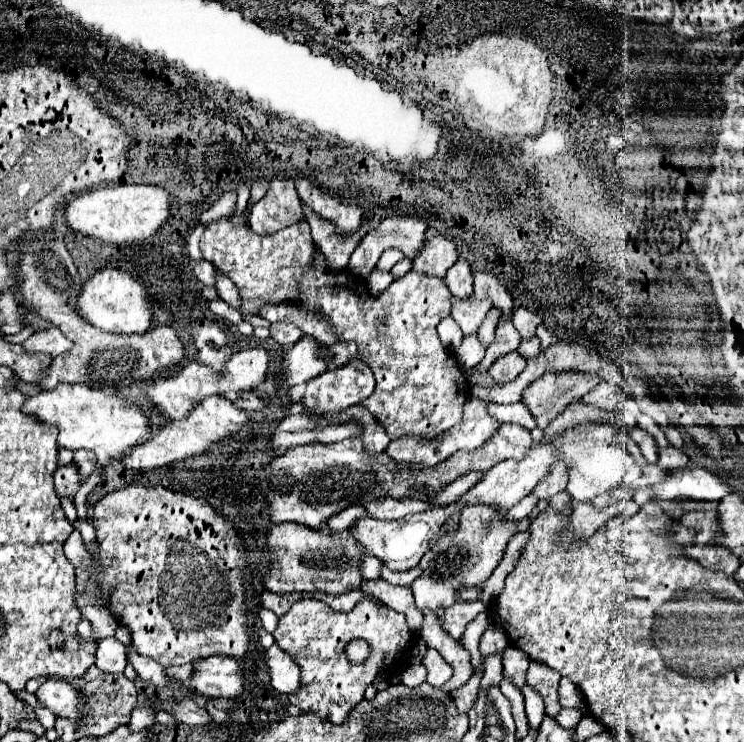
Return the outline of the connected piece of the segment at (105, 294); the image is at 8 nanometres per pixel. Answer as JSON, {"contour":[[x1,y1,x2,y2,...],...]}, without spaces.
{"contour":[[107,267,83,283,79,297,71,305,91,323,109,333,147,333,153,321,153,301,145,285,129,271]]}

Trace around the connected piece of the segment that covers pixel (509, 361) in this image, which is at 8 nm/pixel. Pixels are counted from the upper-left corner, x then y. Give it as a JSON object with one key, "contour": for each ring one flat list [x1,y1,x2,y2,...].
{"contour":[[515,351,515,353,509,353,509,355,499,357,488,371,497,383,505,384,514,381,524,368,525,361]]}

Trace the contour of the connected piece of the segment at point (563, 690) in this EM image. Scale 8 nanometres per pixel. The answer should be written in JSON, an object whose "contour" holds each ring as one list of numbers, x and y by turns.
{"contour":[[565,677,559,681,559,699,561,707,583,707,583,697,579,689]]}

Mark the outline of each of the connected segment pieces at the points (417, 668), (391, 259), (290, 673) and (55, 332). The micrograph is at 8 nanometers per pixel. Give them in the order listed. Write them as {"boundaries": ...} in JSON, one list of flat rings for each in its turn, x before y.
{"boundaries":[[[409,665,405,671,403,671,403,685,407,687,417,687,425,681,427,677,427,669,423,665]],[[389,249,385,251,375,268,381,271,390,271,393,266,404,258,404,254,398,249]],[[273,645,265,651,265,663,271,671,271,685,279,691,279,693,295,693,297,685,301,683,299,677,299,669,297,663,289,657,289,653,285,653,281,647]],[[49,327,45,331,33,333,25,343,23,343,25,351,29,353,47,353,47,355,61,355,65,351,69,351,73,347,73,343,69,341,69,337,65,337,65,333,61,333,61,329,57,327]]]}

